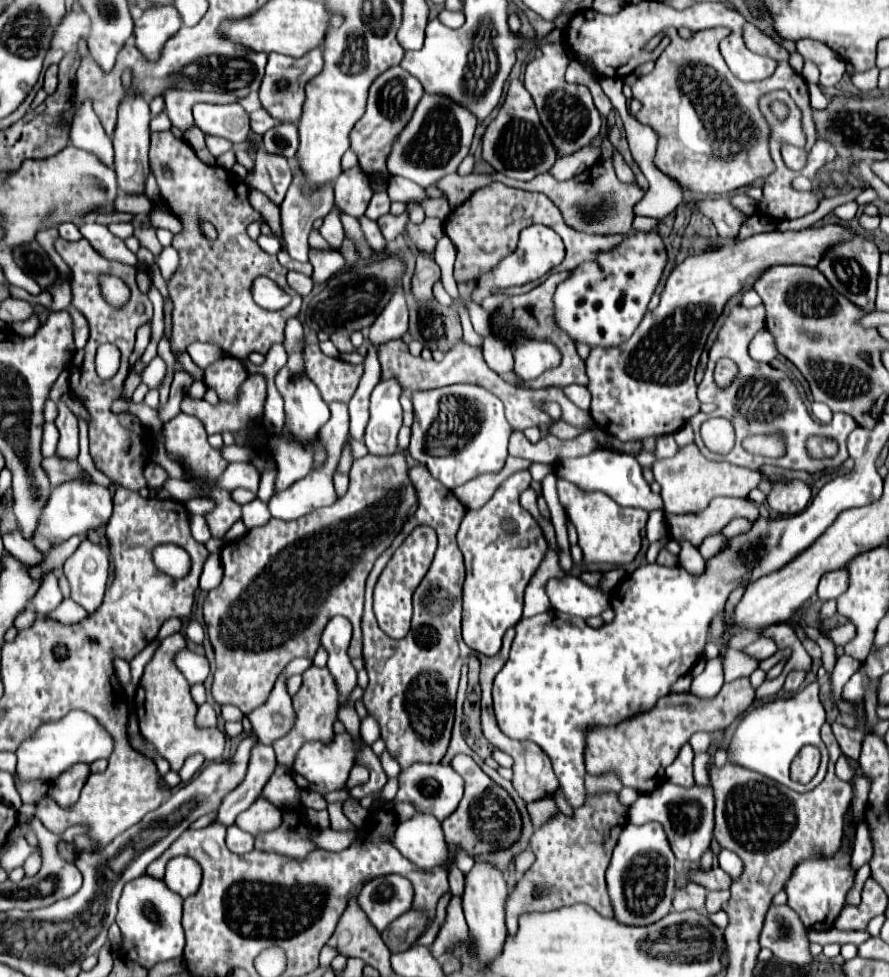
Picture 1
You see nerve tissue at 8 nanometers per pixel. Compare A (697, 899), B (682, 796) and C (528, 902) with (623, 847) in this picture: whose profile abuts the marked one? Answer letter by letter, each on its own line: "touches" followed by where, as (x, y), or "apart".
A: touches (672, 900)
B: touches (664, 833)
C: touches (606, 870)

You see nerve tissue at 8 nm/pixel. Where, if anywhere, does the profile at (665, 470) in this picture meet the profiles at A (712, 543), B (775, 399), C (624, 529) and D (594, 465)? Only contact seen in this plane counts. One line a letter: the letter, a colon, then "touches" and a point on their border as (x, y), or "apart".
A: apart
B: touches (722, 460)
C: apart
D: touches (662, 500)

